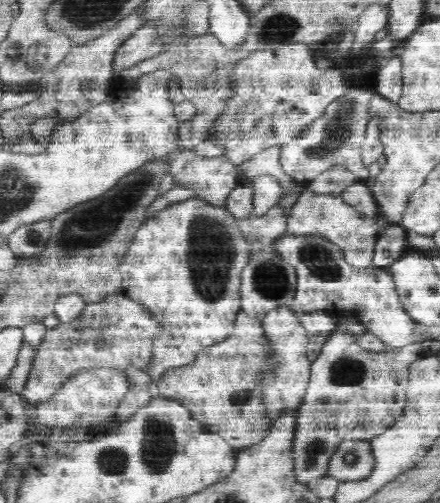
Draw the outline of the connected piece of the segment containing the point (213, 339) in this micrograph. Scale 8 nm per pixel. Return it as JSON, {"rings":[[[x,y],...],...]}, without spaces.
{"rings":[[[188,199],[168,206],[144,228],[139,228],[124,255],[121,274],[124,294],[152,314],[152,320],[162,332],[150,340],[150,356],[144,371],[151,380],[159,381],[168,371],[193,363],[205,347],[221,342],[233,332],[236,316],[241,310],[240,282],[244,266],[248,264],[249,246],[238,231],[231,213],[222,208],[211,208],[200,199]]]}

